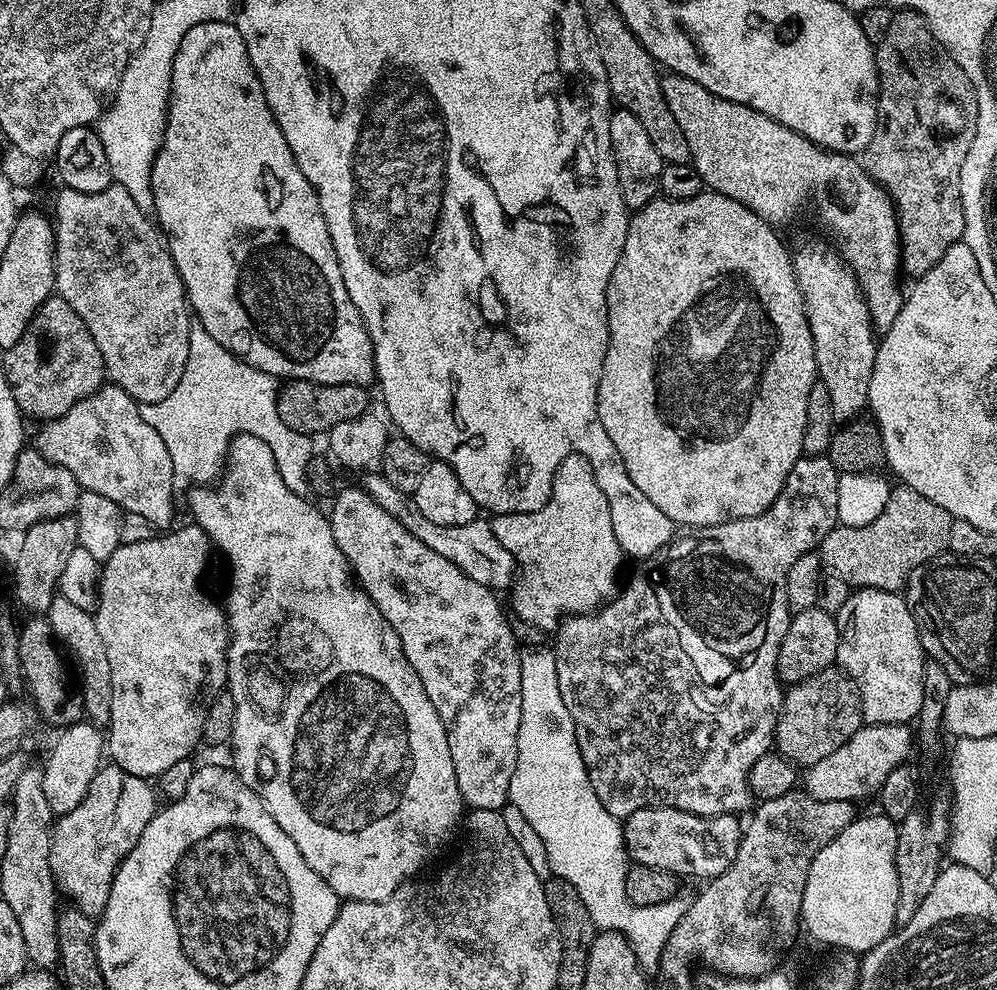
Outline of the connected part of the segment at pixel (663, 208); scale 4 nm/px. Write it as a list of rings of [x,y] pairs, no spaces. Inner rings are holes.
[[[711,190],[699,192],[694,198],[686,198],[685,200],[657,198],[650,201],[646,206],[635,209],[628,221],[626,246],[622,246],[622,254],[618,258],[618,266],[614,266],[614,270],[610,274],[608,289],[606,290],[608,349],[606,350],[606,358],[604,359],[602,374],[598,382],[596,409],[598,410],[598,418],[602,422],[602,430],[606,430],[610,442],[614,442],[614,450],[618,450],[618,454],[626,466],[626,474],[630,474],[630,482],[634,482],[634,486],[638,486],[638,490],[642,490],[642,494],[646,498],[650,498],[650,502],[654,502],[654,506],[658,506],[658,510],[662,510],[662,514],[666,514],[666,518],[670,518],[673,525],[689,524],[692,527],[689,529],[699,530],[709,528],[715,524],[721,524],[722,522],[741,520],[742,518],[750,518],[751,516],[762,514],[778,498],[778,494],[788,480],[790,470],[794,470],[794,462],[798,462],[801,458],[802,434],[806,430],[806,402],[810,402],[810,390],[818,382],[816,359],[814,358],[814,338],[810,334],[810,326],[804,313],[804,296],[800,292],[800,287],[796,281],[790,248],[788,252],[787,246],[780,241],[780,236],[776,232],[779,231],[773,225],[765,222],[761,216],[754,214],[746,206],[742,206],[742,202],[734,202],[734,198],[726,198],[722,194]]]

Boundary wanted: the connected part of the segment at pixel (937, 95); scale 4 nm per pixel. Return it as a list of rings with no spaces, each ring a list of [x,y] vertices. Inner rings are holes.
[[[896,10],[892,13],[892,21],[886,30],[886,38],[875,45],[876,53],[876,73],[880,79],[880,94],[876,97],[876,129],[874,138],[870,138],[867,148],[862,153],[862,167],[885,192],[896,208],[896,222],[900,226],[900,254],[902,257],[902,272],[905,277],[918,278],[930,270],[950,250],[950,246],[961,243],[964,240],[964,207],[960,197],[960,183],[962,182],[962,162],[966,162],[966,154],[970,154],[970,142],[974,142],[976,133],[976,115],[978,106],[976,105],[976,91],[972,89],[970,78],[954,62],[948,53],[941,48],[940,43],[934,38],[934,34],[928,29],[927,22],[922,19],[917,12],[911,10]]]

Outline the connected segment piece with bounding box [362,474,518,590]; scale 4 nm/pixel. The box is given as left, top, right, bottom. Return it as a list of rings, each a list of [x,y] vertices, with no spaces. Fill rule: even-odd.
[[[368,474],[363,480],[364,491],[372,495],[374,502],[382,506],[386,514],[398,518],[398,522],[402,522],[402,526],[406,526],[406,530],[410,530],[410,534],[418,538],[418,542],[426,542],[430,550],[442,554],[446,562],[454,562],[454,566],[458,566],[462,574],[474,578],[474,582],[493,590],[511,589],[518,572],[516,559],[510,554],[510,550],[506,550],[506,546],[498,542],[492,525],[487,519],[478,518],[474,522],[466,522],[466,526],[438,526],[430,522],[430,518],[424,517],[422,510],[418,510],[409,493],[394,490],[394,486],[390,486],[390,482],[386,482],[382,474]]]

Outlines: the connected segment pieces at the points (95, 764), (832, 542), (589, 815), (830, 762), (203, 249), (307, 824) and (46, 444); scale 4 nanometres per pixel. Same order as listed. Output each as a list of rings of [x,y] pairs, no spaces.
[[[83,720],[63,729],[47,760],[43,763],[42,790],[53,815],[61,816],[74,810],[87,794],[94,774],[102,766],[106,742],[101,729],[91,721]]]
[[[896,486],[889,491],[882,514],[878,514],[870,526],[838,526],[826,534],[818,549],[820,563],[824,572],[842,578],[849,589],[877,588],[899,593],[918,566],[948,552],[953,519],[949,512],[938,506],[938,502],[922,498],[918,490]]]
[[[525,647],[520,653],[520,669],[522,722],[518,726],[518,762],[510,778],[509,801],[518,806],[522,814],[526,814],[530,826],[538,830],[538,838],[546,842],[546,854],[550,858],[552,876],[570,882],[570,886],[578,890],[582,902],[586,902],[586,910],[590,910],[590,918],[596,923],[597,929],[620,932],[632,944],[640,968],[645,973],[655,973],[660,967],[660,957],[664,954],[666,942],[682,918],[685,901],[673,898],[664,904],[638,906],[629,900],[626,878],[630,861],[628,852],[624,849],[624,825],[618,817],[610,814],[610,810],[606,810],[606,806],[602,806],[598,794],[594,794],[594,786],[590,786],[570,710],[566,710],[566,702],[562,702],[562,693],[558,691],[558,662],[555,651],[551,647]]]
[[[864,724],[834,754],[822,758],[822,762],[807,765],[802,784],[809,796],[830,802],[850,800],[860,802],[863,796],[879,793],[890,770],[909,759],[908,751],[914,748],[914,732],[907,724]]]
[[[226,20],[202,22],[194,26],[194,30],[186,30],[186,38],[182,38],[182,46],[178,46],[178,54],[174,54],[168,121],[164,127],[164,141],[160,143],[152,167],[152,189],[156,207],[154,220],[184,283],[183,295],[186,297],[186,303],[194,313],[195,319],[206,330],[206,334],[210,334],[210,338],[214,338],[218,346],[226,346],[226,350],[233,352],[239,360],[244,360],[250,366],[277,378],[311,380],[313,384],[365,386],[375,381],[376,367],[370,334],[362,322],[362,314],[358,314],[358,306],[354,306],[346,290],[346,282],[342,282],[342,270],[338,266],[338,258],[332,245],[328,223],[322,214],[320,199],[306,174],[298,170],[298,162],[294,154],[290,154],[290,146],[286,146],[286,138],[266,102],[262,82],[256,77],[256,71],[248,57],[246,42],[242,42],[242,34],[237,30],[235,23]]]
[[[249,432],[235,436],[228,445],[222,475],[214,486],[196,486],[188,494],[191,519],[207,534],[213,549],[228,559],[228,576],[232,579],[232,585],[228,588],[228,604],[226,603],[230,633],[226,688],[231,692],[236,707],[230,741],[231,748],[233,747],[231,767],[246,786],[256,788],[260,780],[260,759],[268,756],[273,772],[264,785],[259,785],[260,801],[264,803],[266,810],[270,810],[270,818],[274,818],[274,822],[278,822],[278,826],[282,826],[282,830],[286,830],[286,834],[294,838],[294,846],[302,850],[302,858],[306,858],[310,870],[322,877],[336,891],[337,896],[345,901],[382,902],[390,898],[390,894],[394,894],[394,890],[401,888],[405,882],[411,881],[417,875],[415,872],[455,832],[457,835],[458,825],[466,816],[466,805],[458,790],[454,758],[450,758],[450,742],[442,718],[438,710],[434,710],[434,702],[430,702],[422,686],[422,678],[418,678],[414,666],[410,666],[394,626],[386,622],[382,610],[378,610],[378,606],[354,579],[348,560],[342,550],[338,550],[338,542],[334,542],[331,519],[325,513],[323,516],[311,504],[311,499],[294,494],[290,486],[282,482],[278,462],[274,462],[274,454],[270,446],[262,442],[262,438]]]
[[[105,383],[94,394],[82,398],[66,414],[57,420],[49,420],[36,436],[34,447],[46,458],[58,466],[66,466],[70,474],[80,483],[81,489],[94,494],[106,494],[124,512],[142,514],[146,522],[150,522],[158,530],[168,530],[173,527],[172,519],[176,516],[176,500],[178,495],[174,487],[174,462],[170,462],[170,450],[166,450],[166,442],[162,442],[158,430],[150,426],[140,413],[140,405],[126,390],[115,384]]]

